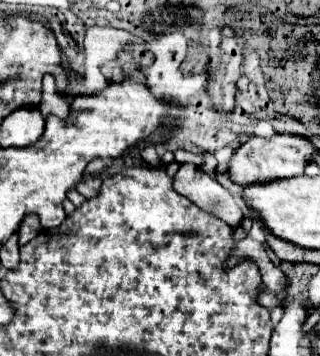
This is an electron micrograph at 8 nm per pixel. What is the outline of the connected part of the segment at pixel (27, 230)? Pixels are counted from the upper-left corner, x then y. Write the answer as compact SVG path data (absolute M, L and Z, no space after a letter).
M29 213L29 215L21 221L21 225L19 225L19 229L17 229L19 245L25 245L25 243L27 243L31 237L35 237L39 231L41 231L39 217L37 217L37 215L33 215L33 213Z

